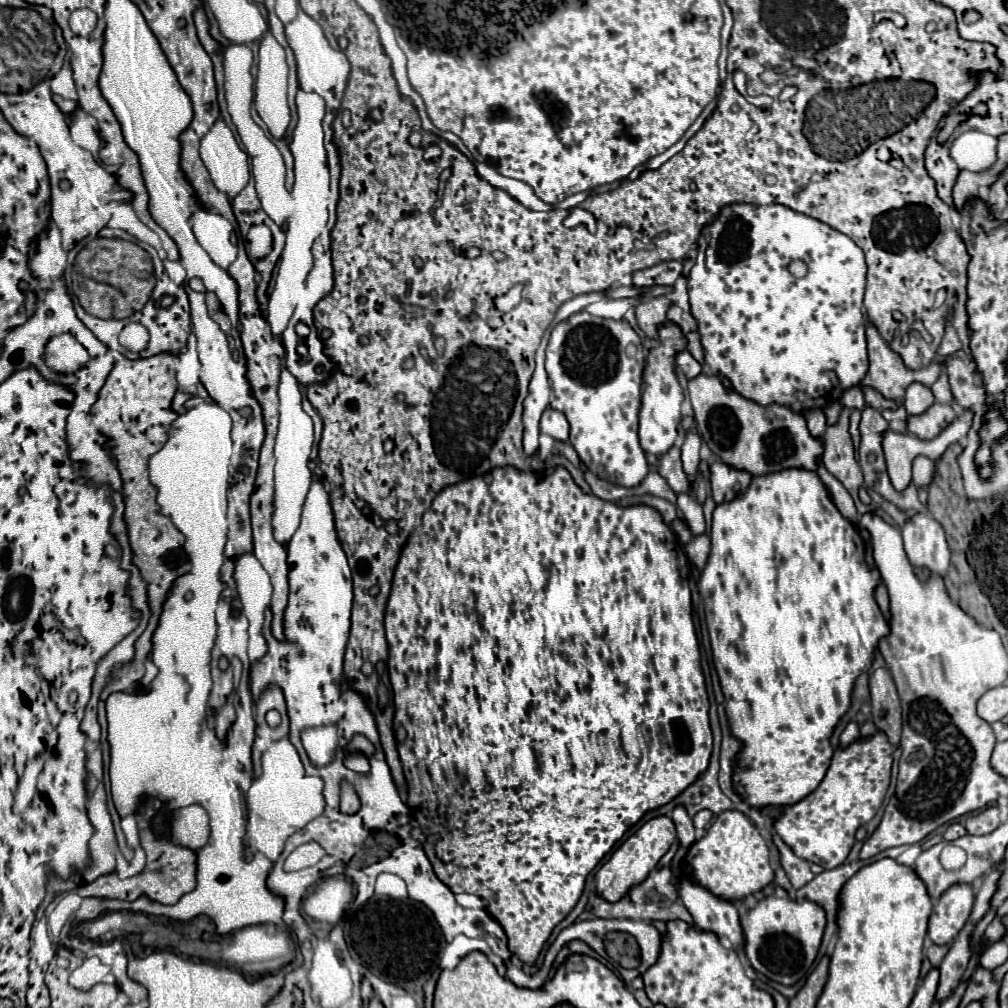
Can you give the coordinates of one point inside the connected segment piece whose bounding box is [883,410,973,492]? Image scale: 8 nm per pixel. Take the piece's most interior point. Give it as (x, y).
(900, 450)

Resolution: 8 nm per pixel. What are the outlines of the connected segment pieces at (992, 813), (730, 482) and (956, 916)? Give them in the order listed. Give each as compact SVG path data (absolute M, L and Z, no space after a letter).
M993 806L993 808L987 808L987 810L983 810L983 812L967 818L965 828L967 828L969 834L989 834L999 824L1001 824L1001 820L999 820L999 808Z
M709 464L709 472L711 472L711 492L713 492L713 500L715 504L721 502L731 502L735 496L743 494L751 482L751 474L735 470L727 464Z
M953 884L939 898L929 918L929 938L935 944L951 942L965 926L975 902L975 890L971 884Z

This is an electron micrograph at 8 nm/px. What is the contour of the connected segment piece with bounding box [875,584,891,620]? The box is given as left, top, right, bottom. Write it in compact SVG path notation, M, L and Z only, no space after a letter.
M883 584L877 586L877 590L875 590L875 598L877 598L877 604L879 604L883 616L889 620L891 616L891 614L889 614L889 594L887 594L887 588L885 588Z

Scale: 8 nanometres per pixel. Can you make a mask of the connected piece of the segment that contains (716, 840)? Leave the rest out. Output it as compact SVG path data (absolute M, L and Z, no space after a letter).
M725 810L715 818L715 824L707 828L707 834L697 840L689 854L693 878L721 898L745 898L759 892L773 880L773 868L769 862L769 846L759 828L739 810Z

